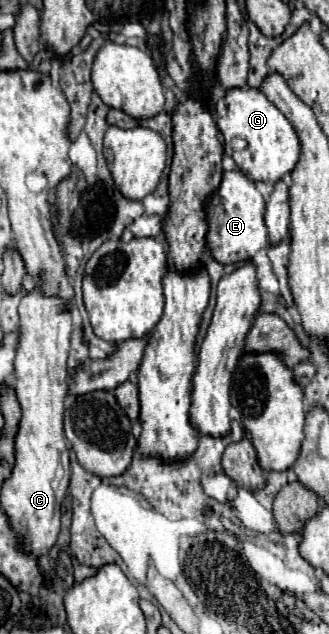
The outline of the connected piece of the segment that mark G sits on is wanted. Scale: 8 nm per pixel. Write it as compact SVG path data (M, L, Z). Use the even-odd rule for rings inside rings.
M250 86L226 90L226 94L214 102L214 120L224 136L226 154L232 156L236 166L254 182L262 180L274 184L296 166L300 156L298 136L286 116L264 96L262 90ZM232 138L244 138L248 142L248 152L232 152Z

